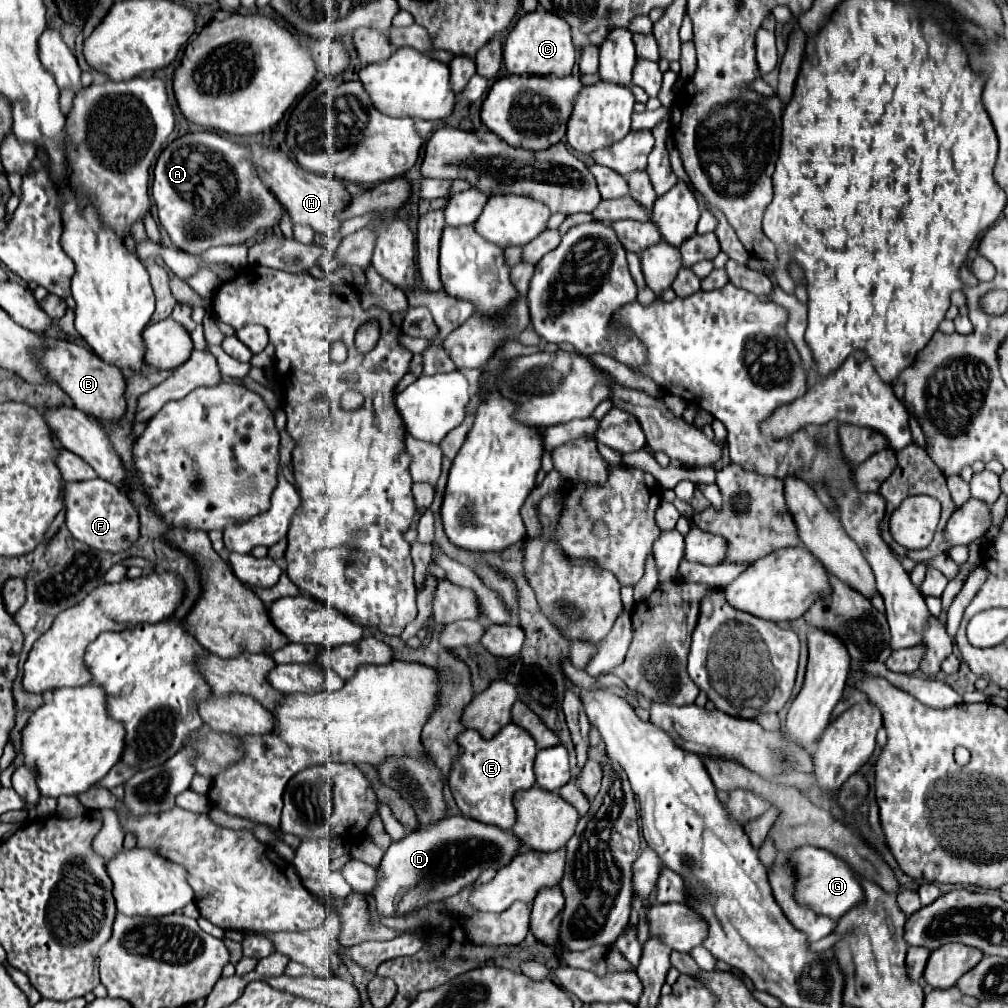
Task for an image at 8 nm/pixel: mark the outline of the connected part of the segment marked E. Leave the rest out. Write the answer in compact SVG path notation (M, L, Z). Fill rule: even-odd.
M509 723L493 739L483 739L475 729L465 729L457 737L457 743L461 747L461 753L451 767L449 785L461 813L475 821L509 831L517 821L513 807L515 793L519 789L531 789L535 785L535 739L523 727Z

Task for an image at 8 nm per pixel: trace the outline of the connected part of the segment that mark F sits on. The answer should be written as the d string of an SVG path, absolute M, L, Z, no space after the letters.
M95 477L89 481L65 483L63 493L65 493L67 529L77 541L93 549L111 551L111 553L119 553L131 547L131 543L139 535L139 517L127 495L117 485L101 477Z

